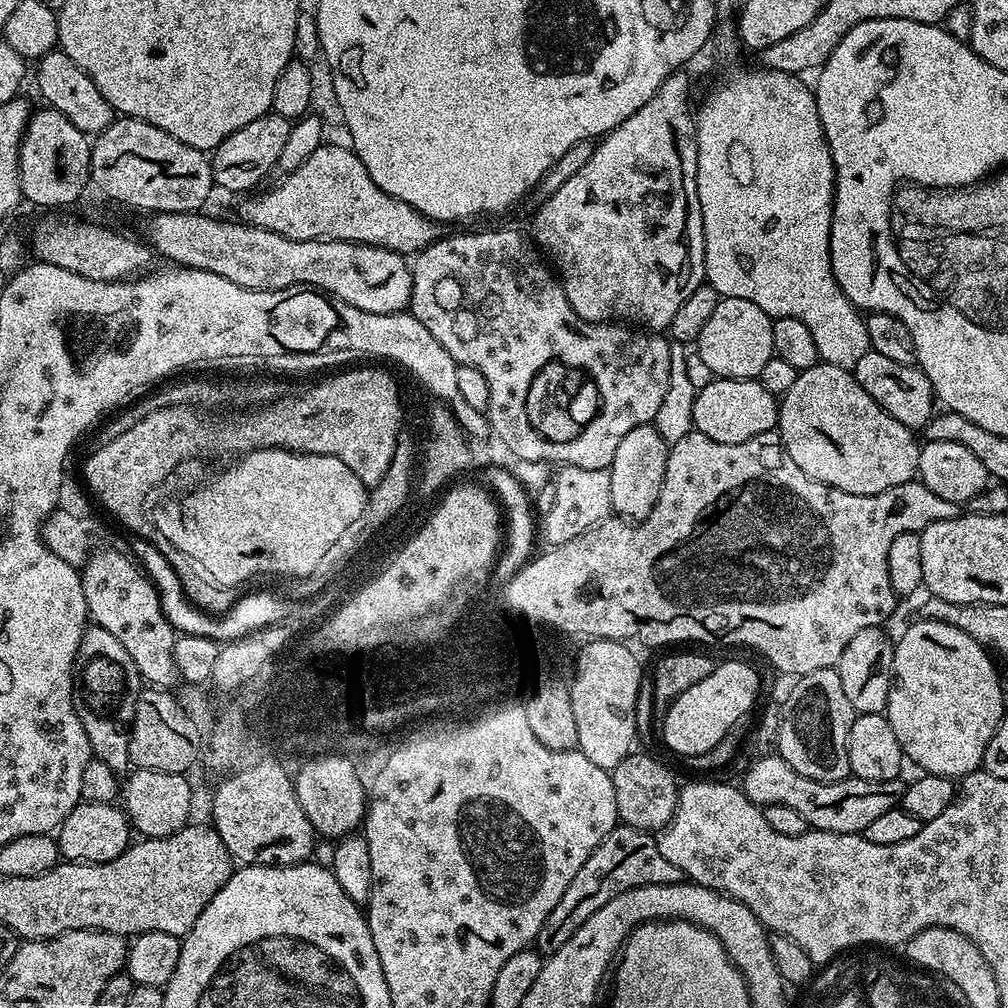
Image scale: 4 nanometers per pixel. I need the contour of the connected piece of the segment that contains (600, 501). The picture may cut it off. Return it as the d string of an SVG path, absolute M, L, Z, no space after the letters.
M569 464L557 467L554 479L550 484L552 492L552 505L544 516L542 522L542 536L549 541L549 545L555 546L562 542L570 542L570 538L578 538L586 530L596 527L602 520L607 520L612 512L610 502L610 471L582 470L582 466L570 466Z

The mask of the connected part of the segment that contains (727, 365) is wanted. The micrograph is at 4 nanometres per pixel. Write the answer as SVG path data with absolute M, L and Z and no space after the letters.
M723 297L714 306L714 314L710 314L710 319L706 321L706 326L702 326L700 339L696 341L694 348L699 352L702 362L710 366L713 377L726 380L755 380L760 375L762 366L770 362L774 355L772 350L772 322L773 317L767 316L754 302L746 302L746 298Z

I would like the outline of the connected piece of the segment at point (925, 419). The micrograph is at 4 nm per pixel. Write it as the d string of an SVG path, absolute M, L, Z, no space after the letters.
M870 350L858 358L854 375L858 386L862 386L862 390L866 390L866 394L870 394L870 398L874 398L874 402L886 410L886 414L898 418L902 426L922 430L931 422L934 415L932 407L937 407L938 404L936 393L932 390L930 378L926 378L926 374L916 364L893 362L883 354Z

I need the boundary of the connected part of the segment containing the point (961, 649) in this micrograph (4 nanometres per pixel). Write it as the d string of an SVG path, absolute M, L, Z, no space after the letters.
M917 619L917 624L912 624L900 636L900 641L895 641L892 649L892 688L888 691L888 707L886 715L890 726L894 730L894 738L898 738L900 748L904 751L905 757L912 760L929 776L946 776L949 778L963 778L970 773L977 771L983 765L986 746L990 746L990 738L998 730L1000 720L1006 714L1004 708L1004 688L1000 685L1000 676L996 673L997 661L990 655L989 649L980 644L966 630L958 630L958 626L950 626L946 622L937 620Z

